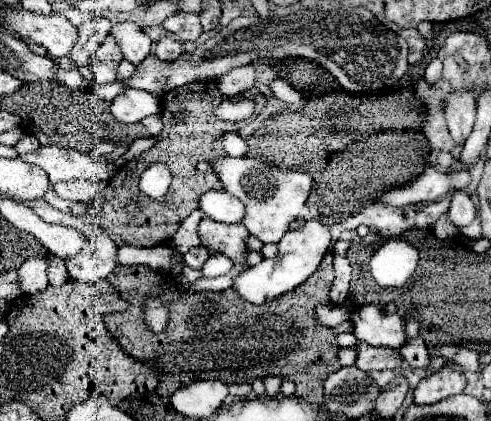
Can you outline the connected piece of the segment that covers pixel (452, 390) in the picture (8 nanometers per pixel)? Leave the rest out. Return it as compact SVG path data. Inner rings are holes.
M444 366L418 384L414 392L414 402L416 404L436 404L444 396L460 394L464 388L466 388L464 374L458 370L452 370L450 366Z

